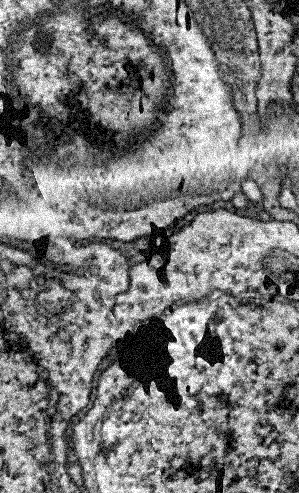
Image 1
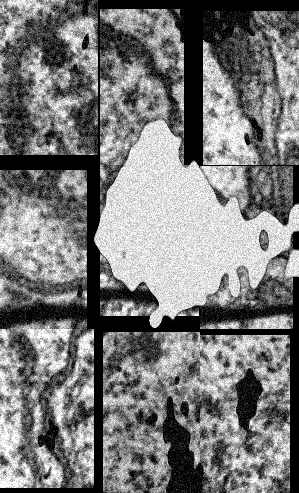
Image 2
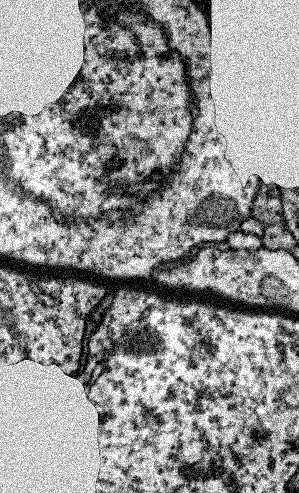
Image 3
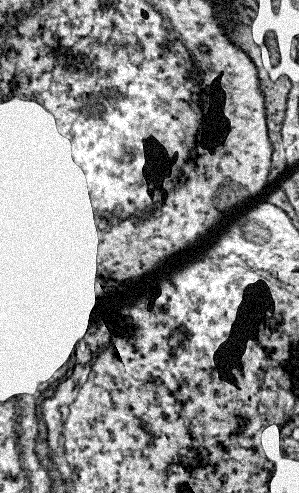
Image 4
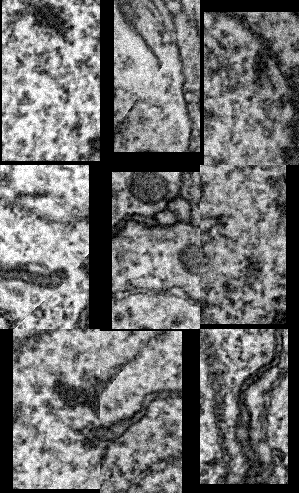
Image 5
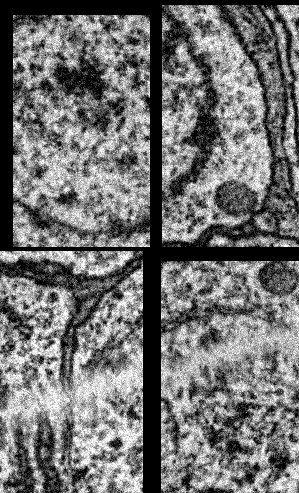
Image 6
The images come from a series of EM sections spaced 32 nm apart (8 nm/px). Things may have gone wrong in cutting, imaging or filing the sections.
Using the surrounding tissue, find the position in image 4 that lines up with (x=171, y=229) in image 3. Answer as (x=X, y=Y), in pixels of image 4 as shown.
(x=187, y=218)

